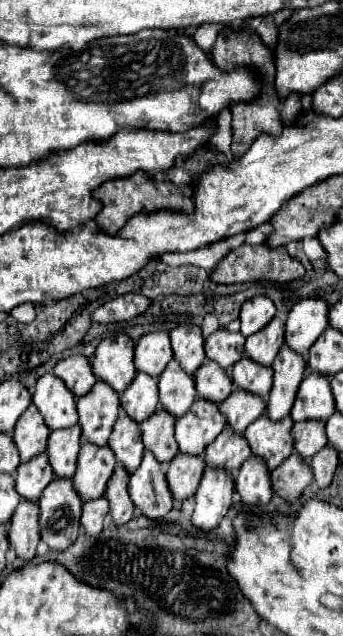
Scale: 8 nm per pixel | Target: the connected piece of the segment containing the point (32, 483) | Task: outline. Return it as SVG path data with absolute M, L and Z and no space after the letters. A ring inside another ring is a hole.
M41 453L37 455L37 459L21 463L17 467L17 493L27 501L37 501L41 497L41 491L53 481L53 477L55 475L49 467L49 459L45 453Z

